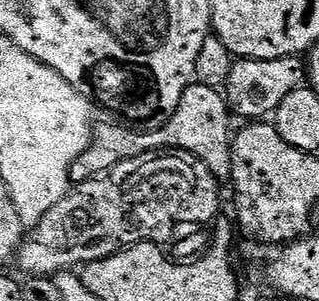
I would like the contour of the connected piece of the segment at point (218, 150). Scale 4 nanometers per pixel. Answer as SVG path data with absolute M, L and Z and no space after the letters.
M196 81L181 93L181 101L175 110L175 116L168 123L154 129L144 130L144 135L135 139L135 147L139 151L155 151L158 147L184 147L192 151L196 159L202 159L211 169L226 168L231 161L231 127L232 112L222 94L219 95L211 87L206 87L202 81Z

